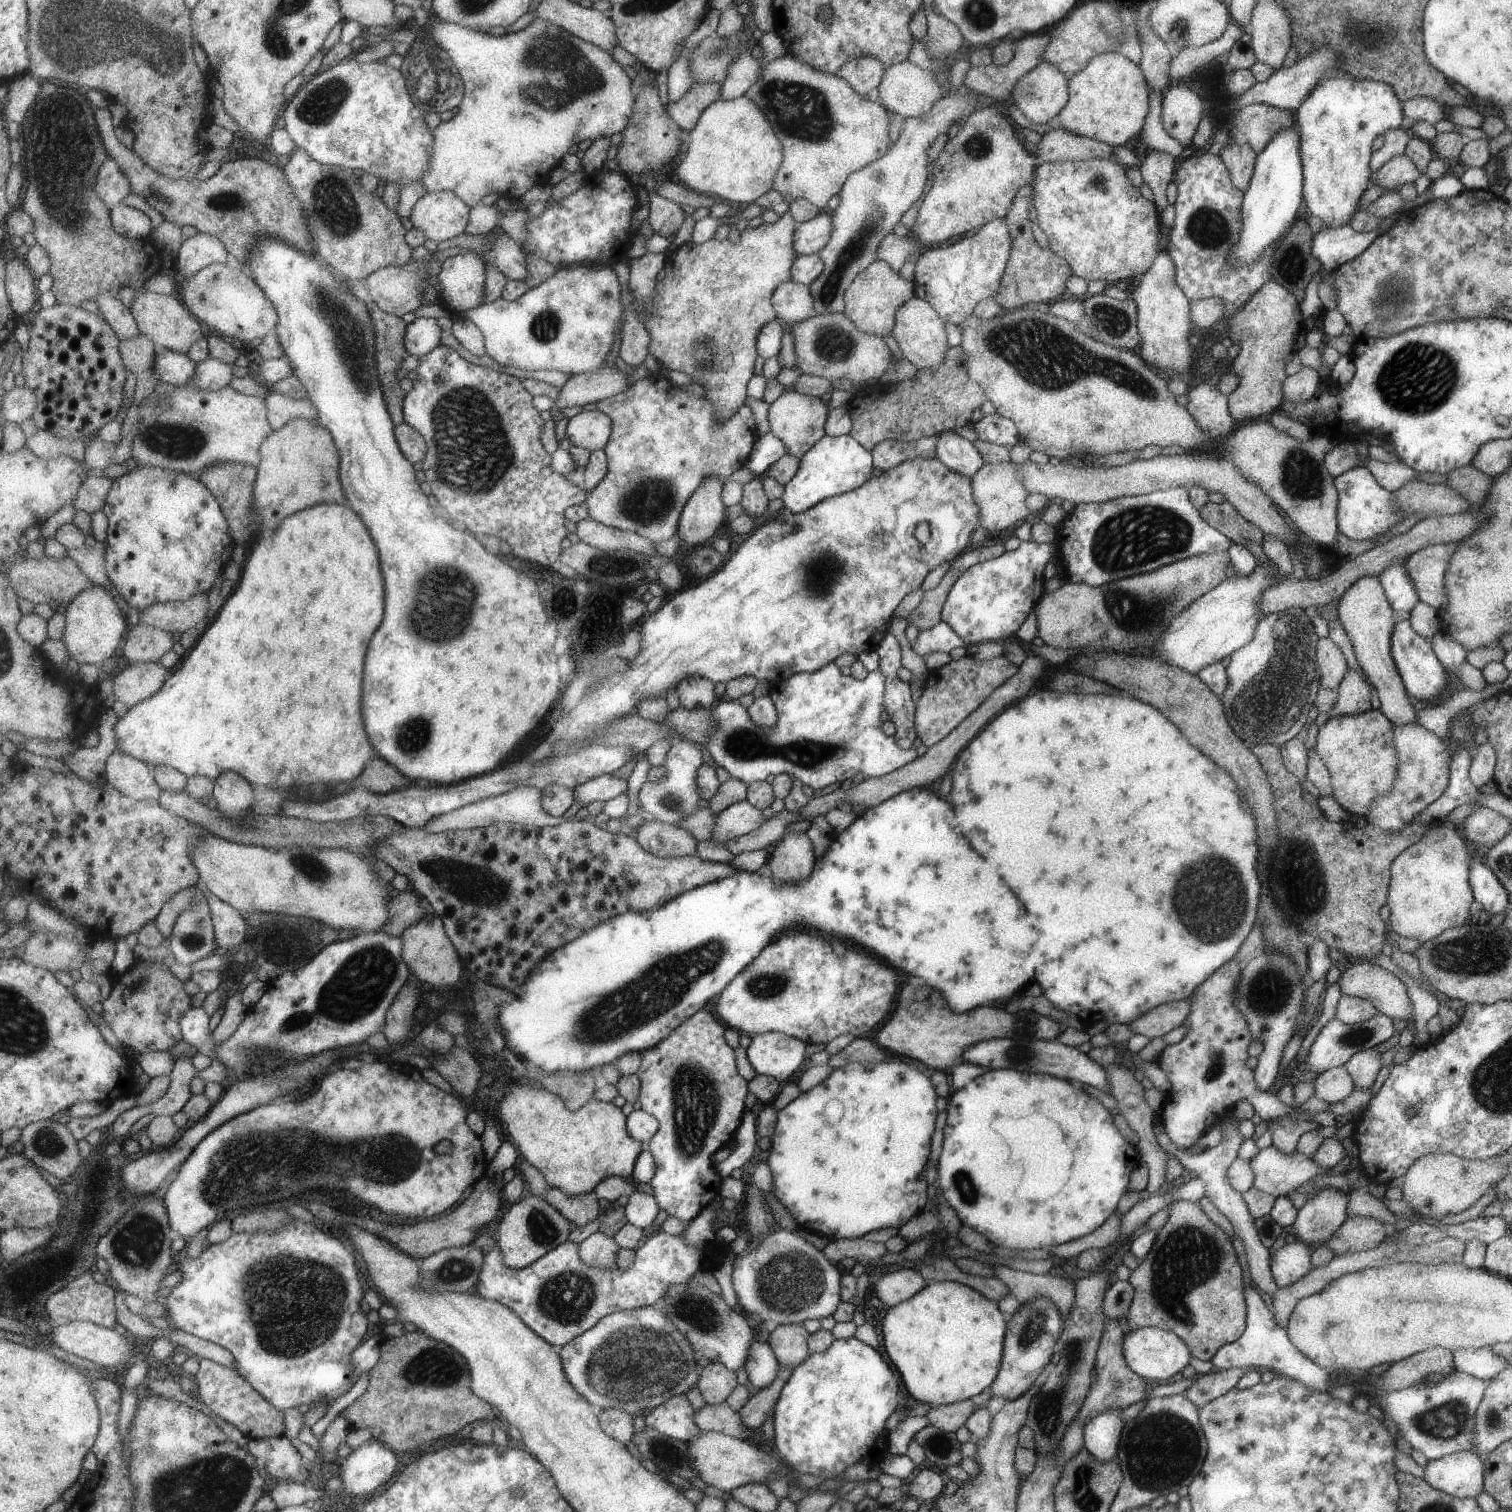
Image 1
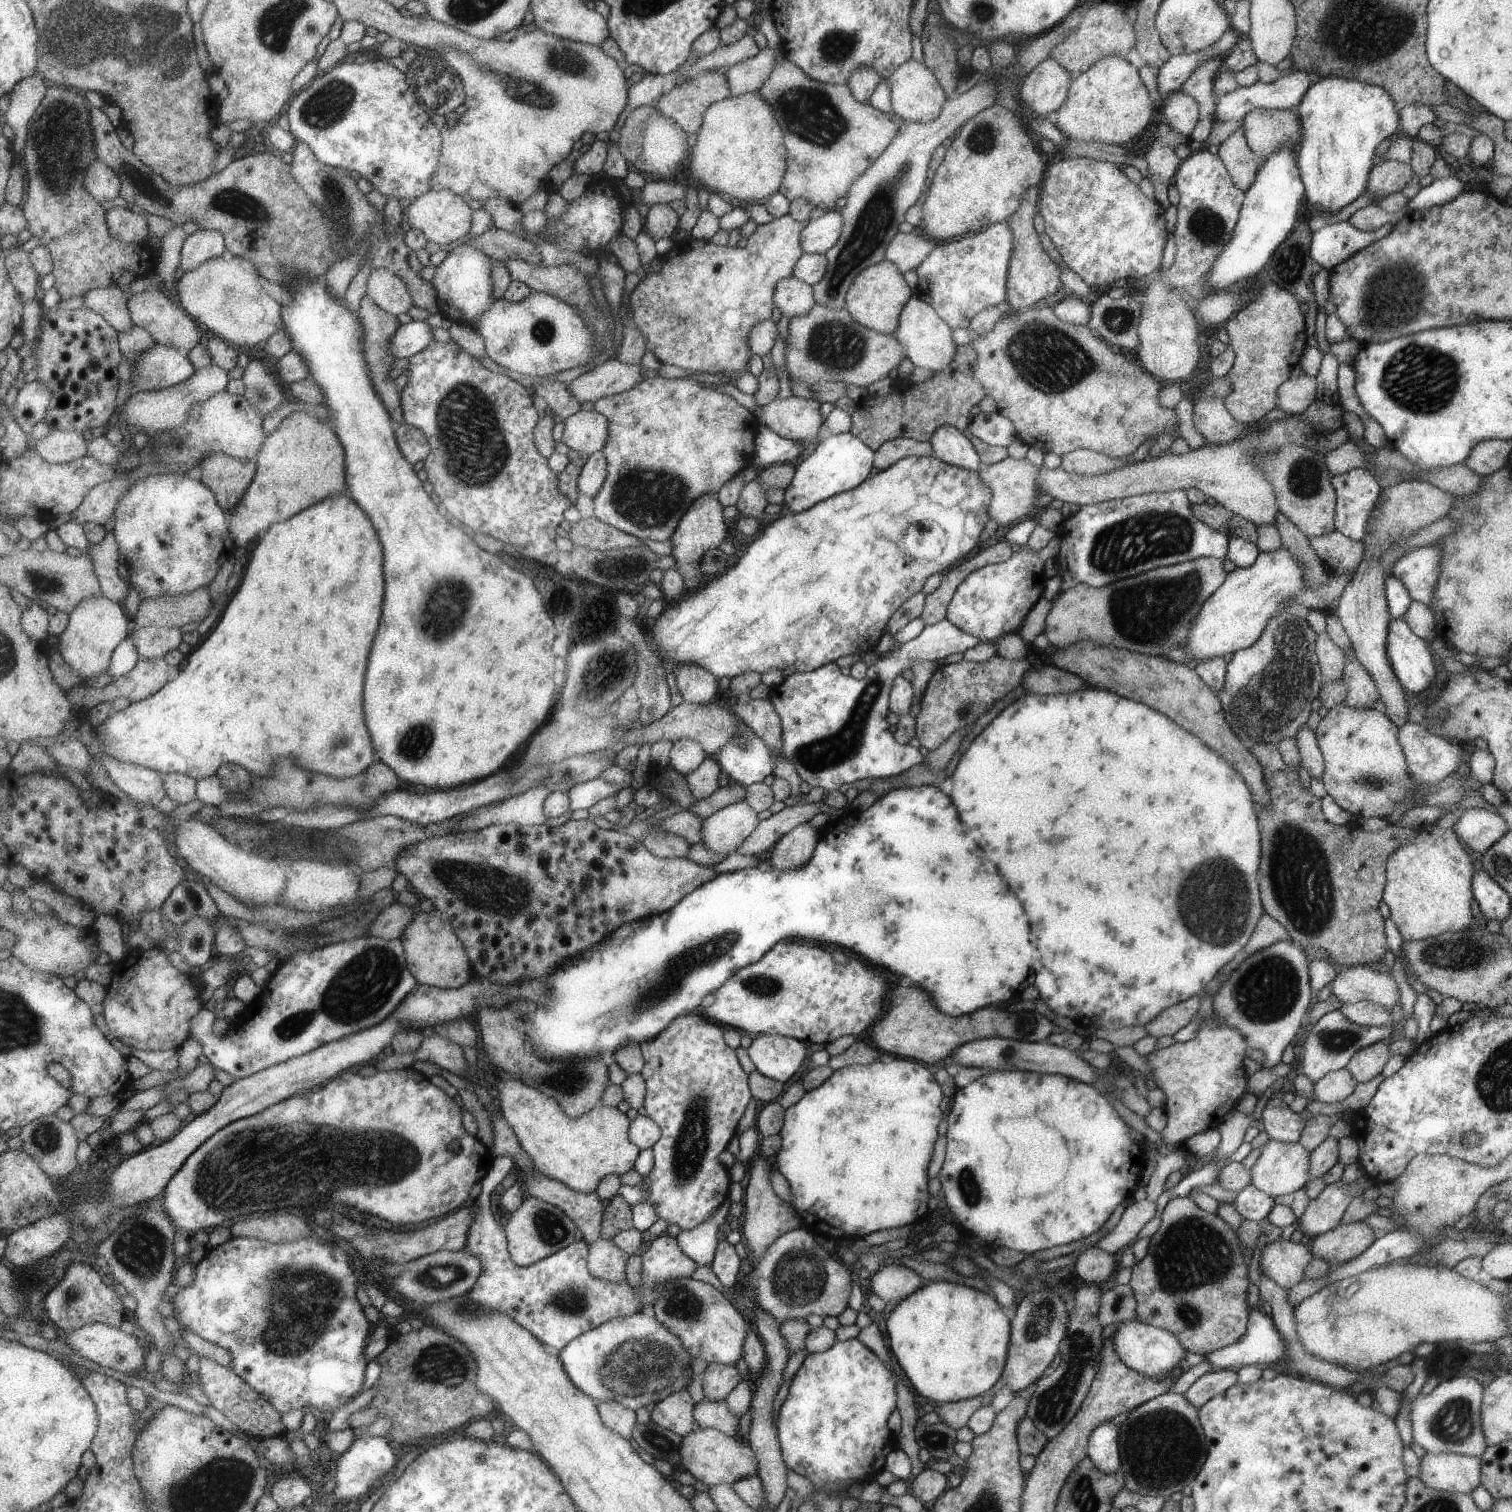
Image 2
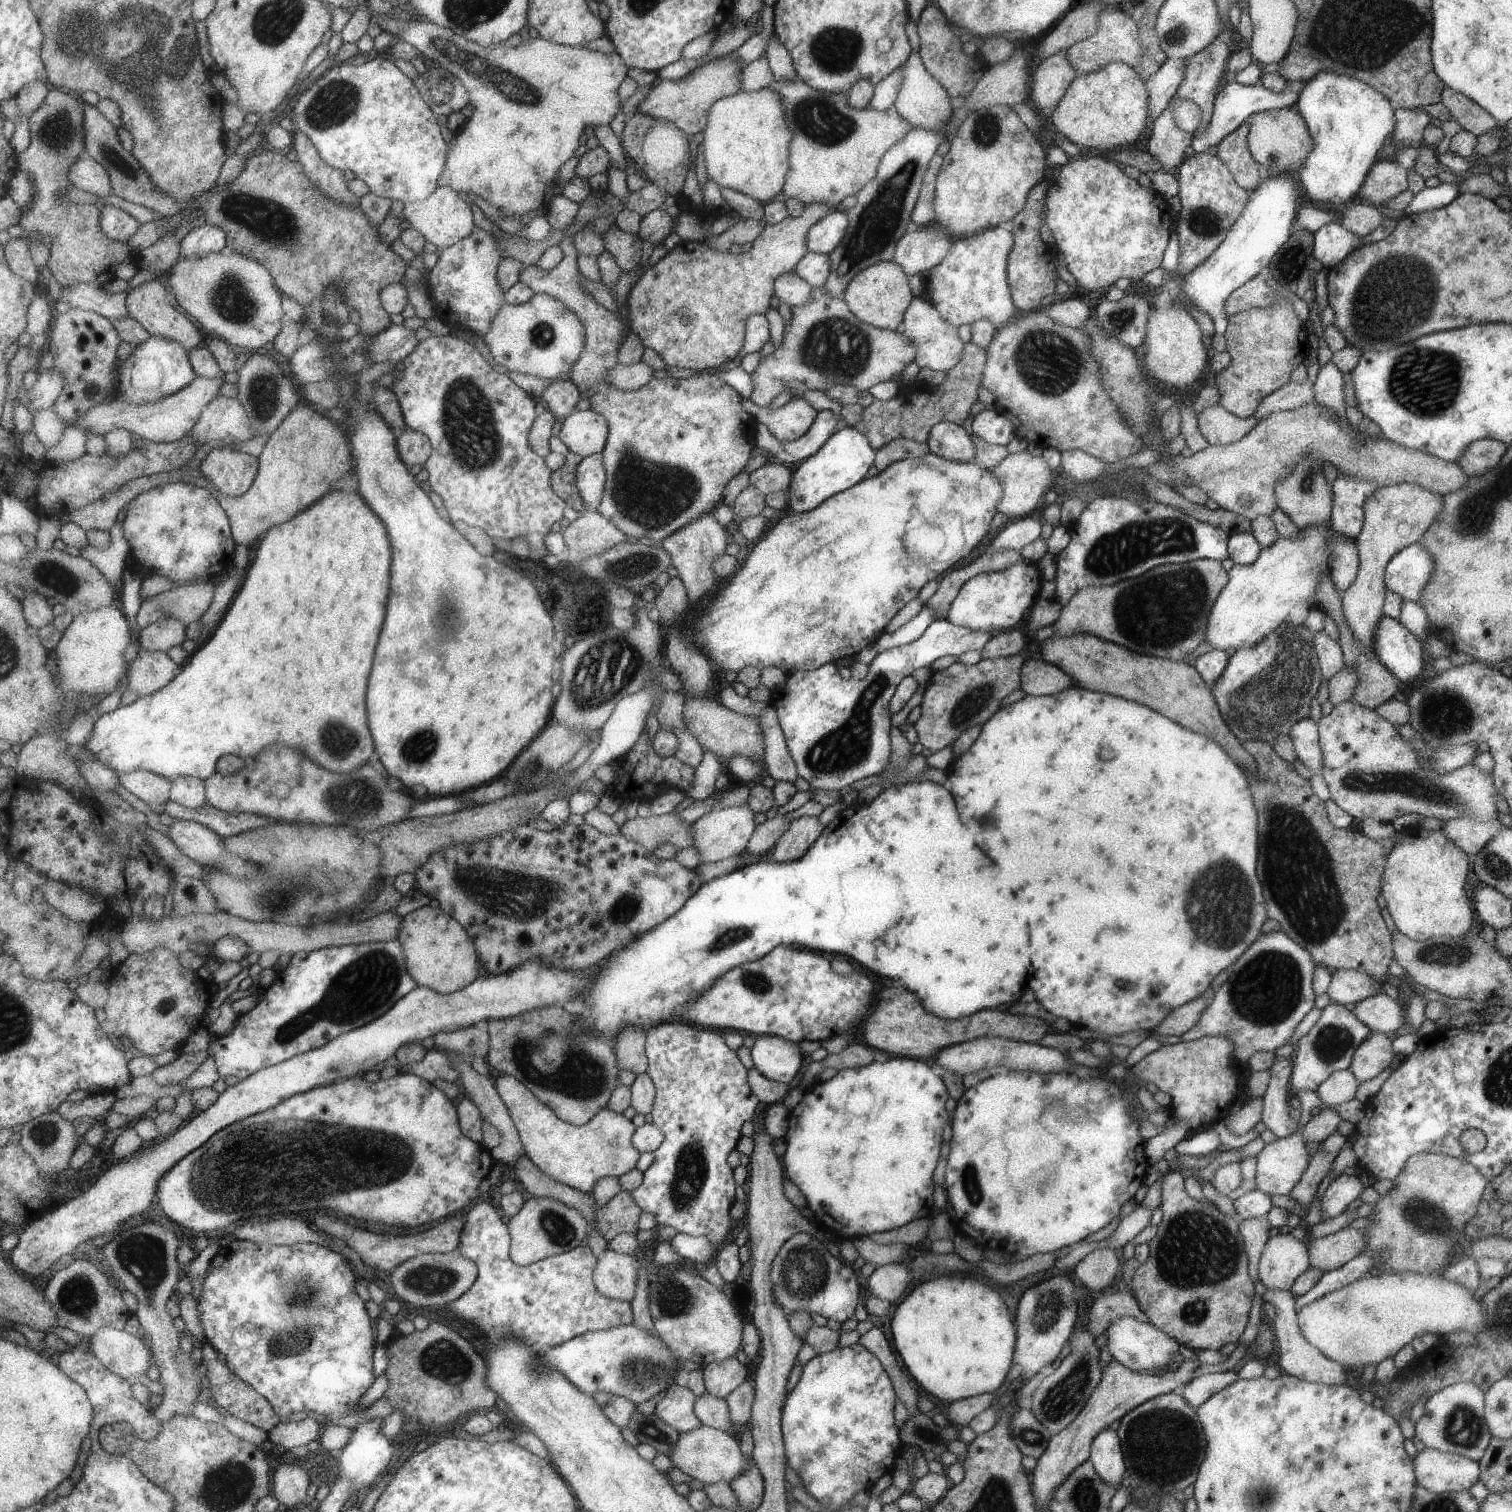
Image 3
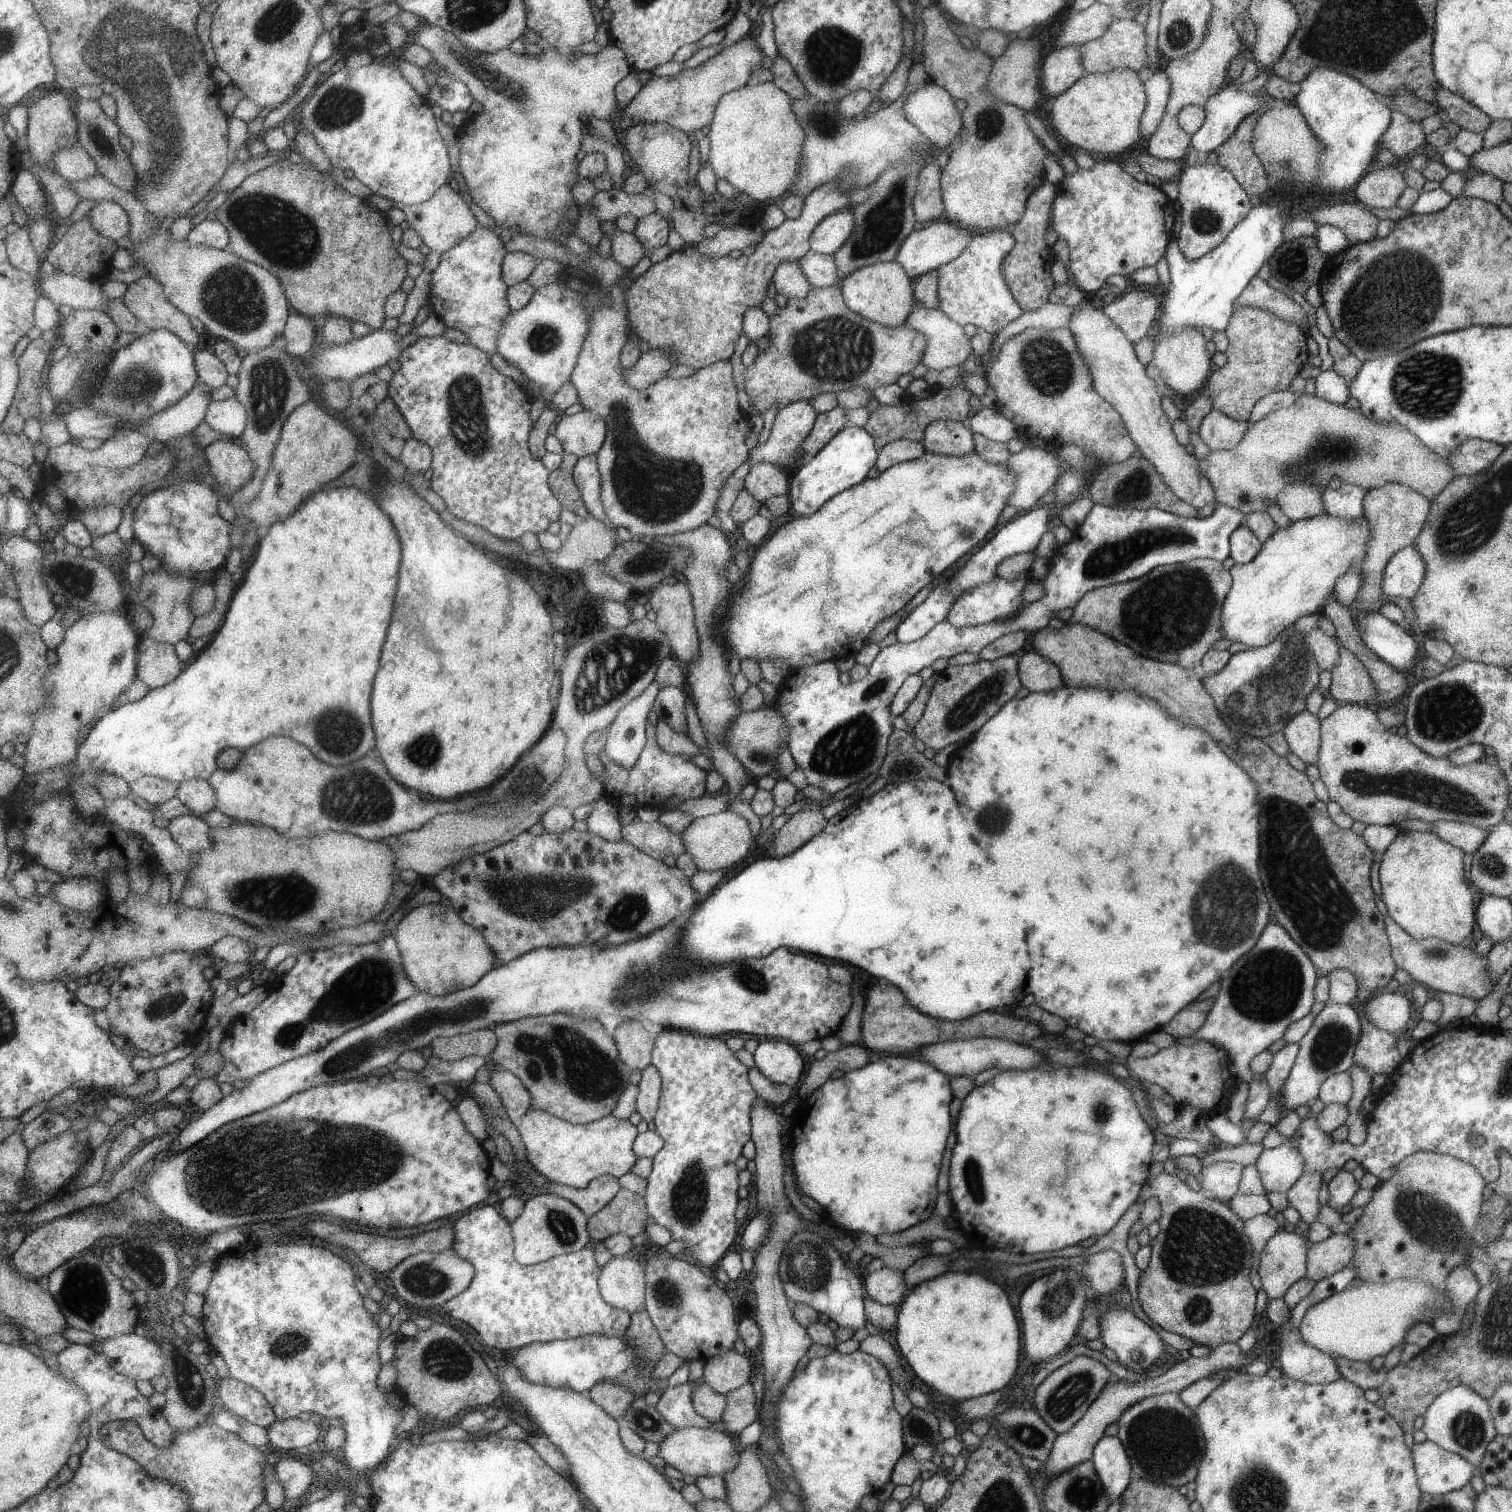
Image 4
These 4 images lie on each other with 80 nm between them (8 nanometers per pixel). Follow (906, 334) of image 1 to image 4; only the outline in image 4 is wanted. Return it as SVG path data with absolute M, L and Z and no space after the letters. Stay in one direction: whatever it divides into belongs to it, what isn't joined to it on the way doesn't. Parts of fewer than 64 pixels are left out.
M915 306L904 325L925 338L926 348L920 364L927 369L941 371L959 366L970 356L970 340L963 334L962 326L939 309Z

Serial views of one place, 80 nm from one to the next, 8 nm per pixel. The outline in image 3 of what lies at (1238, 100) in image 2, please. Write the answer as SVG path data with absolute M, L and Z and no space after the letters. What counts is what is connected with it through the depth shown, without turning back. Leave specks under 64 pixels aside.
M1227 81L1223 88L1213 99L1213 110L1211 110L1210 122L1203 126L1203 129L1194 131L1191 148L1195 153L1206 151L1208 148L1219 144L1232 131L1235 130L1243 121L1258 112L1266 110L1277 110L1283 107L1295 106L1299 93L1289 90L1287 86L1281 92L1273 92L1263 86L1240 85L1232 81Z

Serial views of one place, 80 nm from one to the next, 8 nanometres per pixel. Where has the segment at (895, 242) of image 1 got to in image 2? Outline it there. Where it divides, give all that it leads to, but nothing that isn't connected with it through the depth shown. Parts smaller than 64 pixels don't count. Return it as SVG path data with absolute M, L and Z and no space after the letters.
M916 230L909 233L897 233L886 248L884 258L896 264L901 272L915 270L923 259L939 242L928 239Z

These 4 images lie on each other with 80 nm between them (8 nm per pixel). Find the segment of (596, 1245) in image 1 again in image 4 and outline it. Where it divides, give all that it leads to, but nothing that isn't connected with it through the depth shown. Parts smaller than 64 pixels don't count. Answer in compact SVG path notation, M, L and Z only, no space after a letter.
M613 1255L599 1276L599 1290L606 1302L631 1315L645 1308L645 1267L641 1259Z

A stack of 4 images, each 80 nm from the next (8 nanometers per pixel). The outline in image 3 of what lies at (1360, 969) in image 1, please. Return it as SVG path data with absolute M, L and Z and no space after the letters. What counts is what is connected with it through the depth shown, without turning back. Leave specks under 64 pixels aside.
M1334 967L1326 993L1329 1002L1350 1007L1375 993L1383 993L1382 985L1374 978L1370 980L1367 973Z

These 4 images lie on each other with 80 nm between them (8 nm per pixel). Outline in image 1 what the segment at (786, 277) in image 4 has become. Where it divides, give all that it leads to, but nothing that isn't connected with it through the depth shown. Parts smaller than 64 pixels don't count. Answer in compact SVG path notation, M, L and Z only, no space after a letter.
M791 280L779 283L770 300L776 318L781 318L789 326L816 314L810 288L801 283Z

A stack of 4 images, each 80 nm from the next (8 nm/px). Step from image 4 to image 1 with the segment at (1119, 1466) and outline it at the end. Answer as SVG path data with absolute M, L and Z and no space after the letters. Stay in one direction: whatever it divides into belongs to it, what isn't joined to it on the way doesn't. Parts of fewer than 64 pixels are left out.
M1120 1410L1104 1411L1090 1418L1083 1427L1084 1447L1097 1460L1115 1460L1122 1424Z

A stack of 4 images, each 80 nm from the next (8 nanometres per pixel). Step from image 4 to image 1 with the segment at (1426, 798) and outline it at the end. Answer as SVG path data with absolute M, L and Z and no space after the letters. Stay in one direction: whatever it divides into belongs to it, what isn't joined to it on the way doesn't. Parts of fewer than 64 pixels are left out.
M1379 710L1329 717L1318 728L1314 750L1330 774L1331 796L1351 815L1365 816L1376 796L1387 794L1398 760L1392 745L1392 722Z

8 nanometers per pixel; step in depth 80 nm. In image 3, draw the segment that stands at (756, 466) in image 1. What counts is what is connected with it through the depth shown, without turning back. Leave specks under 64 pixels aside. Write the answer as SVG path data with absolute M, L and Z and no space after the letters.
M823 409L815 414L811 426L794 441L777 440L766 426L756 424L754 446L762 450L767 461L781 464L795 464L816 453L816 450L835 432L838 420L831 411Z

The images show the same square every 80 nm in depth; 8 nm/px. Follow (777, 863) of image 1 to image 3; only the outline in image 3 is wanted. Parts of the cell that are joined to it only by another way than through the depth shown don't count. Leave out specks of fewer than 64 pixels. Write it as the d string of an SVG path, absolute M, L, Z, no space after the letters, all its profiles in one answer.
M800 816L791 820L788 829L775 841L771 858L776 863L787 862L803 856L821 832L817 817Z

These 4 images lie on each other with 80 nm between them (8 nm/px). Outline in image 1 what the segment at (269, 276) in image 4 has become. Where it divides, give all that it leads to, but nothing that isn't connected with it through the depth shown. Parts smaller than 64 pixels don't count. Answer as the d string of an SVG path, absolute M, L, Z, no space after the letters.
M215 263L185 278L180 285L182 300L189 310L199 320L229 338L248 344L255 338L264 339L278 325L278 308L271 297L244 267L235 268L235 263Z

